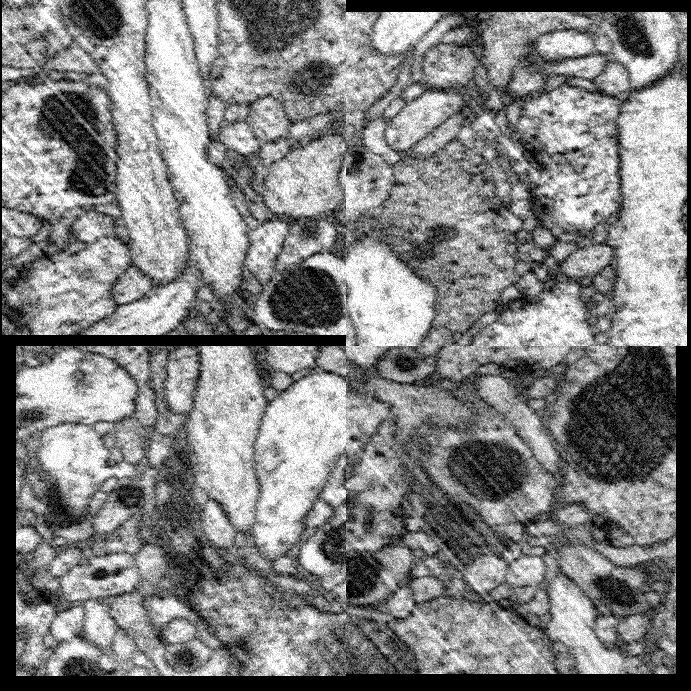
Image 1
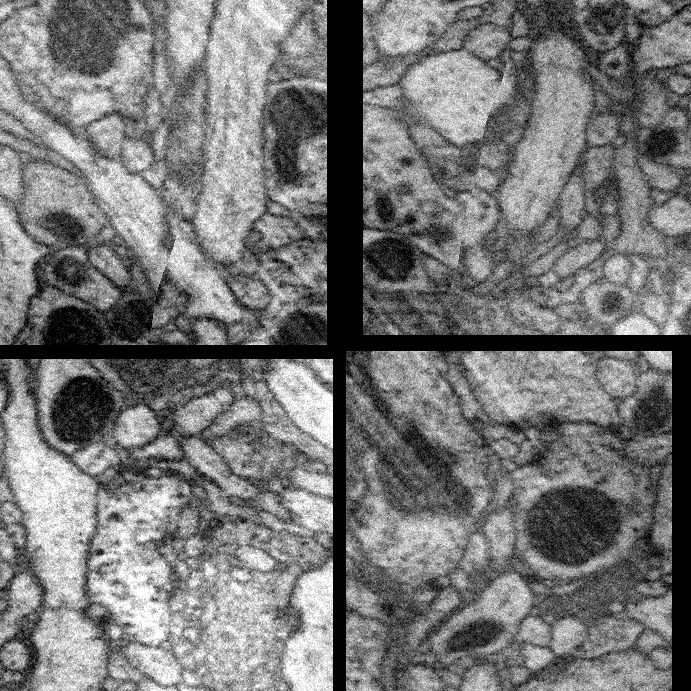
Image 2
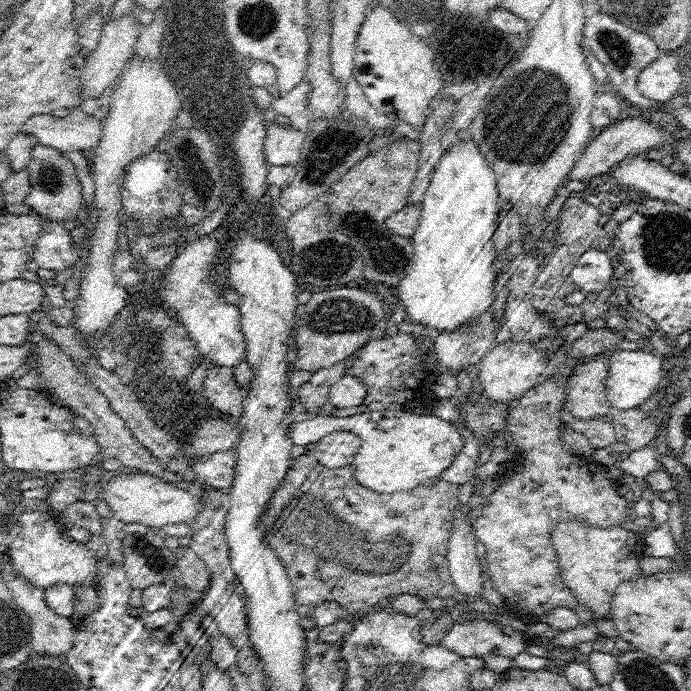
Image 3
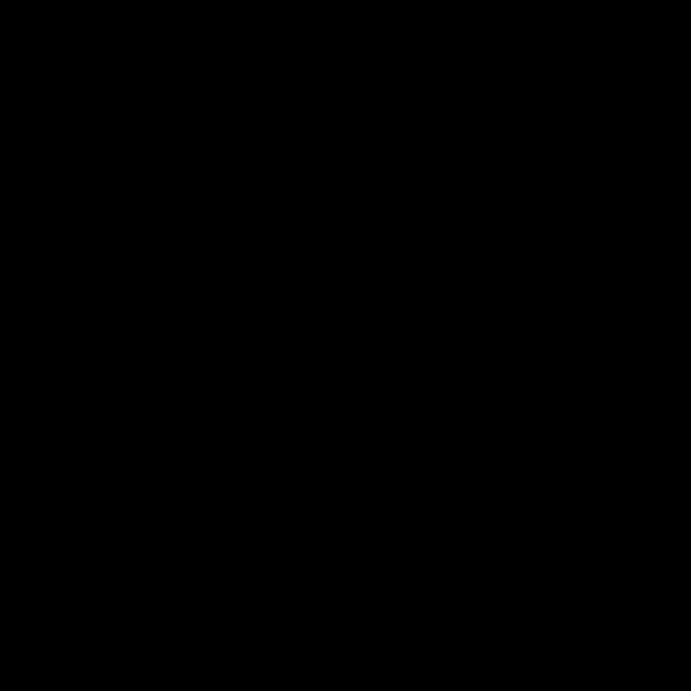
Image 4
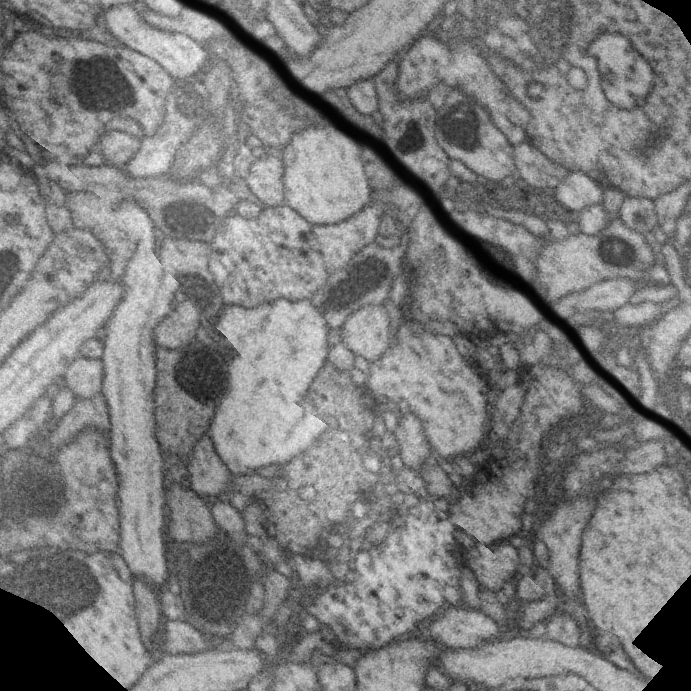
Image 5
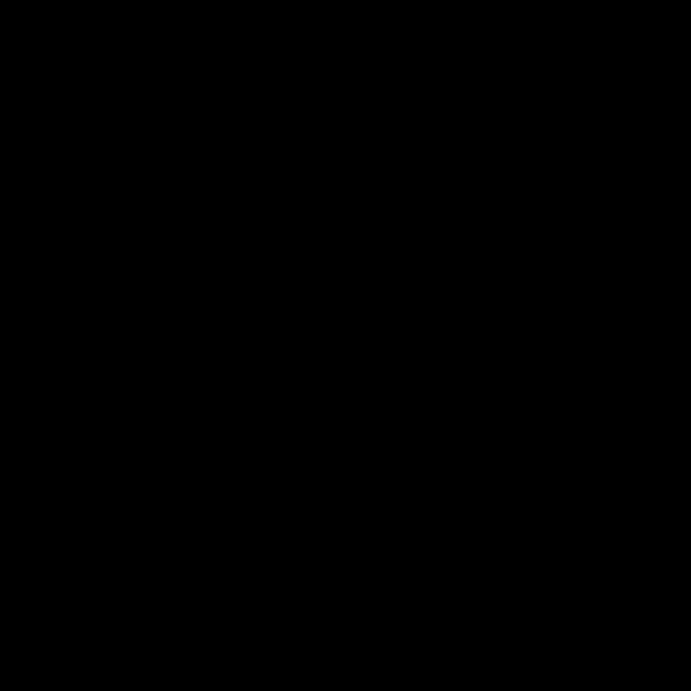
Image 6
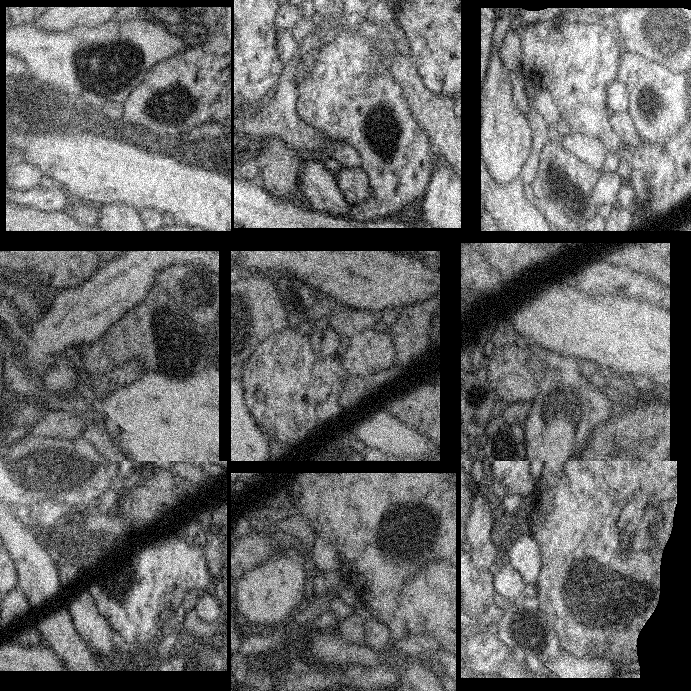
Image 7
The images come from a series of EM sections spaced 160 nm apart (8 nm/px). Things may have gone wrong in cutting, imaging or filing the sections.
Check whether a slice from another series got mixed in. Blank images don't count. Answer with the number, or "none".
none

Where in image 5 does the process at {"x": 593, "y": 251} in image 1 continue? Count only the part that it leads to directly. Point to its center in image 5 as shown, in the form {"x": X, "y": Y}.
{"x": 414, "y": 449}

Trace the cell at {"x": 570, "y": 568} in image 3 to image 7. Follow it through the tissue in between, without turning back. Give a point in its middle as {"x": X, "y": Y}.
{"x": 441, "y": 595}

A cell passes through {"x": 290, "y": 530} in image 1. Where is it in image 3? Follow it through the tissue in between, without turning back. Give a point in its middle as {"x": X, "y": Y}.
{"x": 397, "y": 451}

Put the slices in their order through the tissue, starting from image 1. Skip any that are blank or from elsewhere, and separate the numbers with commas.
1, 2, 5, 7, 3

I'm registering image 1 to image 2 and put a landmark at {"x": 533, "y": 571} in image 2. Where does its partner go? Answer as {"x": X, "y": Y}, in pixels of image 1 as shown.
{"x": 524, "y": 514}

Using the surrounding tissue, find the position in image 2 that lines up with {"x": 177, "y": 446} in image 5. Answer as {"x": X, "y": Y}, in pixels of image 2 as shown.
{"x": 26, "y": 156}

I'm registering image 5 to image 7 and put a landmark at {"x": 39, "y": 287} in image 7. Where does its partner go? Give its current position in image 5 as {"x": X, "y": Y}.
{"x": 84, "y": 466}

